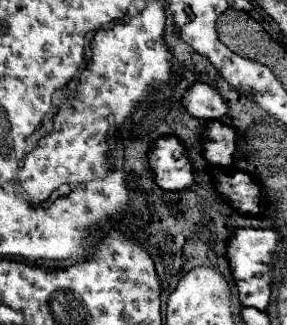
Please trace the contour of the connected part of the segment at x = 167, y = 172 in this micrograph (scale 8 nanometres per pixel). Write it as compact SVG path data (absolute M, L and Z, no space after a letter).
M174 135L158 137L148 153L156 185L166 191L182 191L194 185L194 171L184 157L184 147Z

